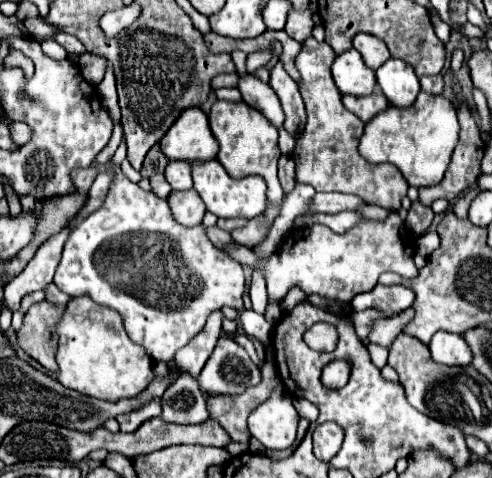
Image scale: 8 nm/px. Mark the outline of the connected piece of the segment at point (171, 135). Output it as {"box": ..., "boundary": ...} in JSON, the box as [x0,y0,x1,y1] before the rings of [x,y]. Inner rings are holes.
{"box":[160,108,218,160],"boundary":[[[188,108],[172,124],[172,128],[160,140],[160,148],[168,160],[212,160],[218,154],[218,142],[214,140],[208,116],[200,108]]]}

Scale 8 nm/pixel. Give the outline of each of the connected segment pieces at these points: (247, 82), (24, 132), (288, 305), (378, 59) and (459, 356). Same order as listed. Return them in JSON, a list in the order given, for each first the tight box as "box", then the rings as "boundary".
[{"box":[238,74,284,128],"boundary":[[[246,74],[244,78],[240,78],[238,90],[246,98],[246,104],[260,110],[272,122],[272,126],[280,128],[284,124],[284,112],[280,108],[280,100],[268,84]]]},{"box":[10,122,32,146],"boundary":[[[12,122],[12,126],[10,126],[10,138],[12,138],[12,142],[14,142],[16,146],[26,144],[26,142],[30,140],[30,136],[32,136],[32,130],[28,128],[28,124]]]},{"box":[280,288,306,311],"boundary":[[[292,288],[281,302],[280,308],[283,311],[290,311],[305,298],[306,294],[304,294],[300,288]]]},{"box":[354,34,390,70],"boundary":[[[356,34],[354,36],[354,48],[362,54],[364,64],[368,64],[368,68],[372,68],[372,70],[380,68],[390,58],[388,46],[372,34]]]},{"box":[428,332,472,366],"boundary":[[[436,332],[428,346],[434,362],[440,362],[444,366],[468,366],[472,362],[472,352],[468,344],[462,336],[456,336],[452,332]]]}]

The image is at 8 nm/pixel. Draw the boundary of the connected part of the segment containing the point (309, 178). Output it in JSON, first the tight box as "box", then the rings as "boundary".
{"box":[292,36,408,210],"boundary":[[[312,36],[302,42],[302,50],[296,56],[296,66],[300,70],[300,94],[308,114],[304,136],[298,140],[292,154],[296,162],[296,180],[314,186],[316,192],[356,192],[362,200],[366,200],[366,204],[400,210],[400,200],[406,196],[408,182],[396,166],[372,166],[358,154],[356,146],[364,132],[364,122],[342,104],[342,94],[330,76],[334,58],[334,50],[324,42],[316,42]]]}

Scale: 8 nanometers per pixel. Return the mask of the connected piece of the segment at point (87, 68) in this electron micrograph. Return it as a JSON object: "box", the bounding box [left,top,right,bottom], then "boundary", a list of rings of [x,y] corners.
{"box":[80,52,106,84],"boundary":[[[86,52],[84,56],[80,56],[80,70],[84,74],[84,78],[90,84],[100,84],[104,78],[104,70],[106,70],[106,60],[102,56],[90,54]]]}

